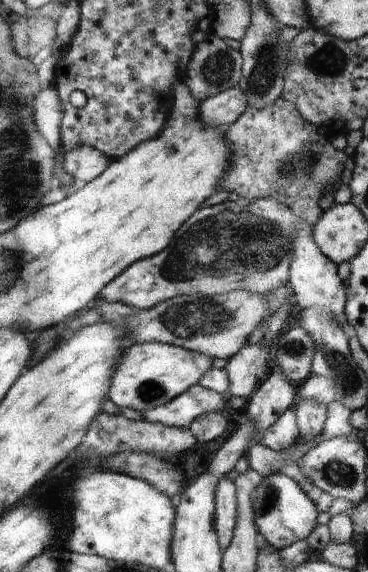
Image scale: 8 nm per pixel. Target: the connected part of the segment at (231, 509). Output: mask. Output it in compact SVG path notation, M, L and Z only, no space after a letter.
M227 476L221 478L215 488L215 500L217 501L215 532L218 533L219 544L223 552L229 546L237 524L237 516L239 516L235 482L229 480Z

